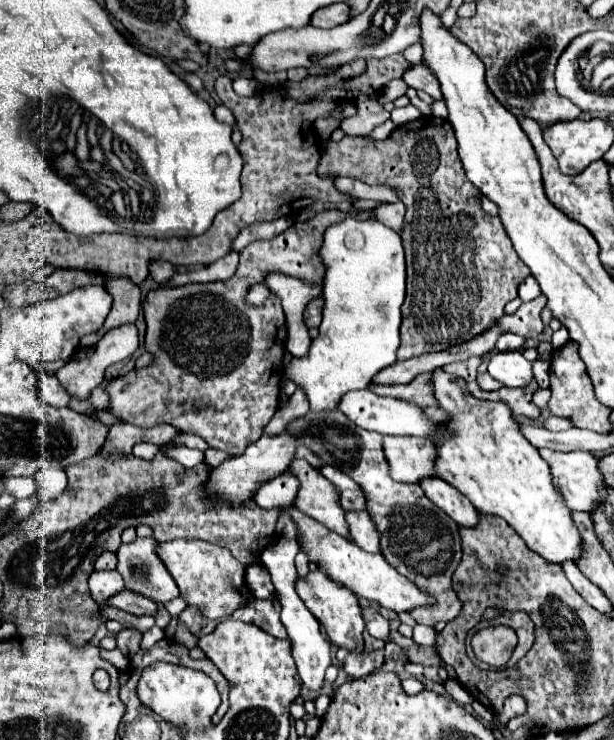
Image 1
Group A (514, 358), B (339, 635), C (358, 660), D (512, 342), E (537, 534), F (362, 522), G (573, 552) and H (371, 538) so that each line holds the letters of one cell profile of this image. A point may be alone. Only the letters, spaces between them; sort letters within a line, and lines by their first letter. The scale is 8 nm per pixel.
A
B
C
D
E G
F H

